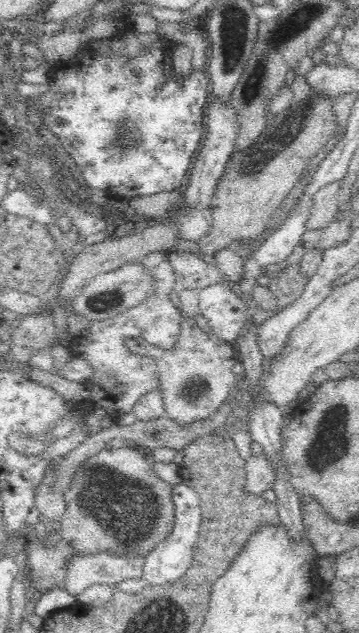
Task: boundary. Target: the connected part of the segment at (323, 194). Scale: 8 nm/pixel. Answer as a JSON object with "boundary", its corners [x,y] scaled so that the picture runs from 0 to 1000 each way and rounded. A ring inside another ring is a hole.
{"boundary":[[[955,284],[925,286],[889,299],[872,311],[872,327],[855,346],[858,362],[900,362],[911,359],[942,335],[942,310],[950,303]]]}

